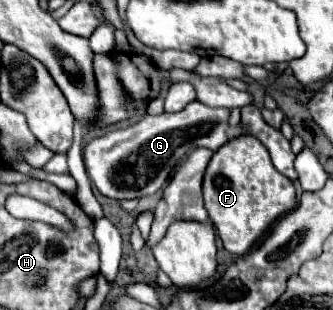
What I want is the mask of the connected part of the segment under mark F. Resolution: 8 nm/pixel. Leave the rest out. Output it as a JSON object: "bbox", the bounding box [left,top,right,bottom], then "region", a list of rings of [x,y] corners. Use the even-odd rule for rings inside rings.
{"bbox":[203,134,297,256],"region":[[[249,134],[229,140],[213,154],[203,178],[203,198],[225,250],[235,256],[249,254],[265,230],[297,206],[293,182],[275,170],[267,148]]]}

